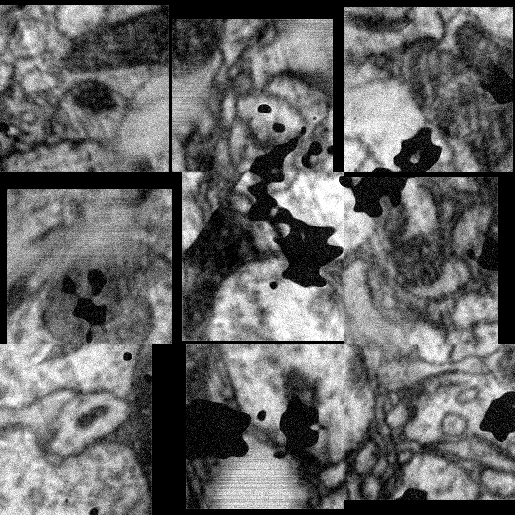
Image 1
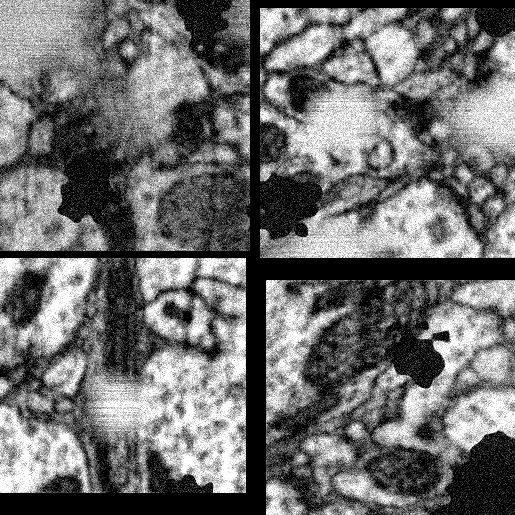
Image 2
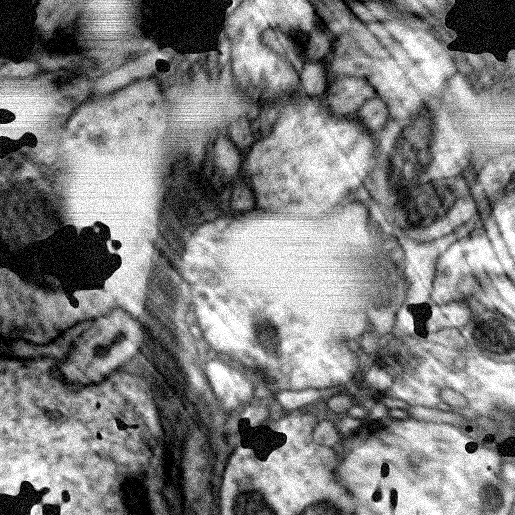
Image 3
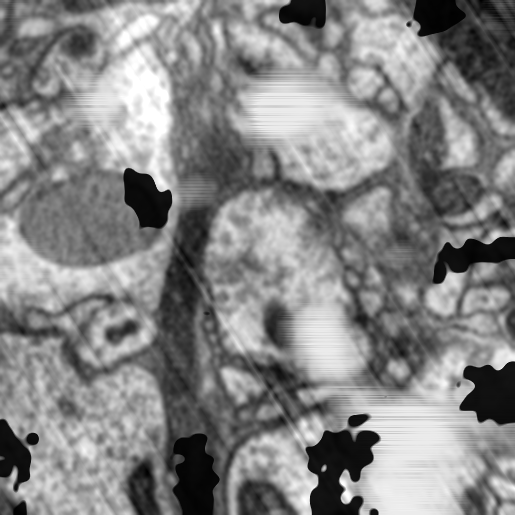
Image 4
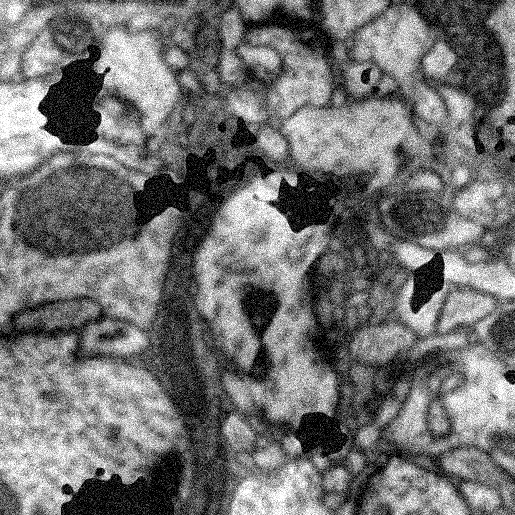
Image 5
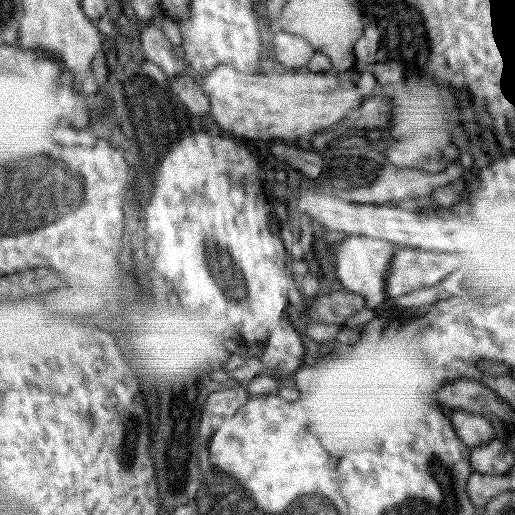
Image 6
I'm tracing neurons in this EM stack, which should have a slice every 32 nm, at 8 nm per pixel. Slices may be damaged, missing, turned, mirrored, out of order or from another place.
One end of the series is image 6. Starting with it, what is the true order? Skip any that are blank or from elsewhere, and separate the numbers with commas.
6, 5, 2, 1, 4, 3

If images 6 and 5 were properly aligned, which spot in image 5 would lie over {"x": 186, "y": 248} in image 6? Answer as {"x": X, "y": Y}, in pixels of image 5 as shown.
{"x": 224, "y": 288}

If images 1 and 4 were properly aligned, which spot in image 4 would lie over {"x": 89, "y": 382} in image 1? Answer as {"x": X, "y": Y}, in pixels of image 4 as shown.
{"x": 122, "y": 293}

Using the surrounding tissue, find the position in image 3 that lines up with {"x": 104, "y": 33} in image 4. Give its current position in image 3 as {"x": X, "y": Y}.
{"x": 93, "y": 72}

